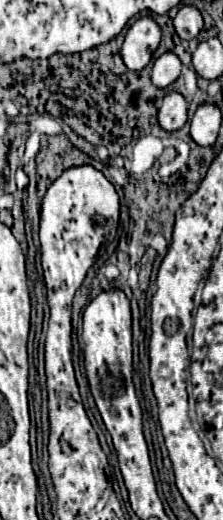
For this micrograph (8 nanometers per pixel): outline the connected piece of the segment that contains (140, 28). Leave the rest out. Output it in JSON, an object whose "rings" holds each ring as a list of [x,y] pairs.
{"rings":[[[152,17],[136,19],[134,25],[128,29],[124,37],[124,45],[120,49],[120,55],[126,67],[130,71],[144,69],[150,63],[152,53],[160,43],[160,37],[162,37],[162,31]]]}

